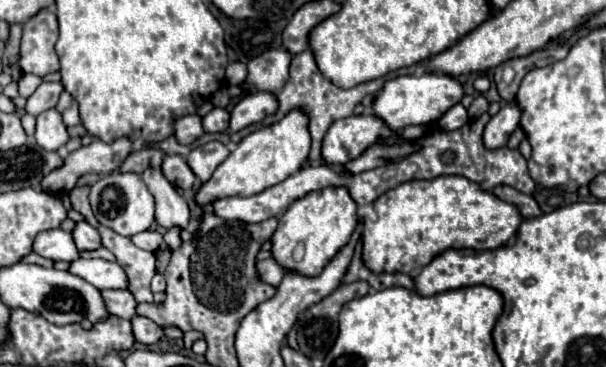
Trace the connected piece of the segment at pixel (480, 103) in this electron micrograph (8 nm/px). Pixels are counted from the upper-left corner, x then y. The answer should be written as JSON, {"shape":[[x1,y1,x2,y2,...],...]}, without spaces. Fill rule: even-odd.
{"shape":[[480,95,480,97,476,97,474,101,472,101,472,105,468,107,468,115,470,115,470,119,478,119,482,113,486,113,488,111,488,101]]}

